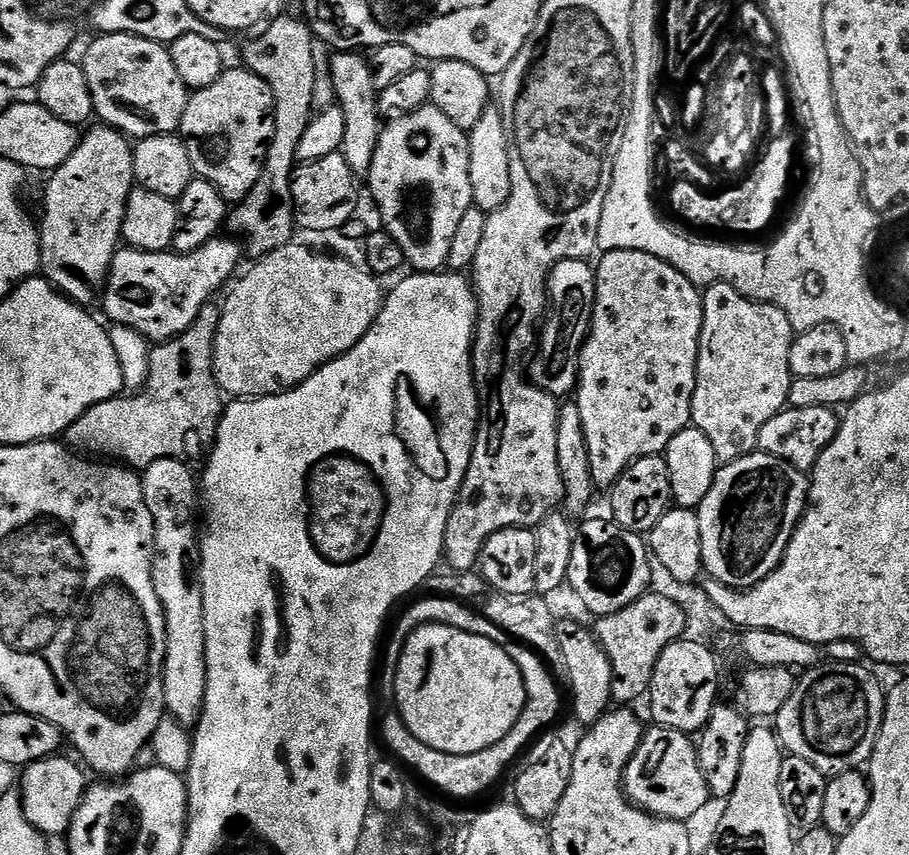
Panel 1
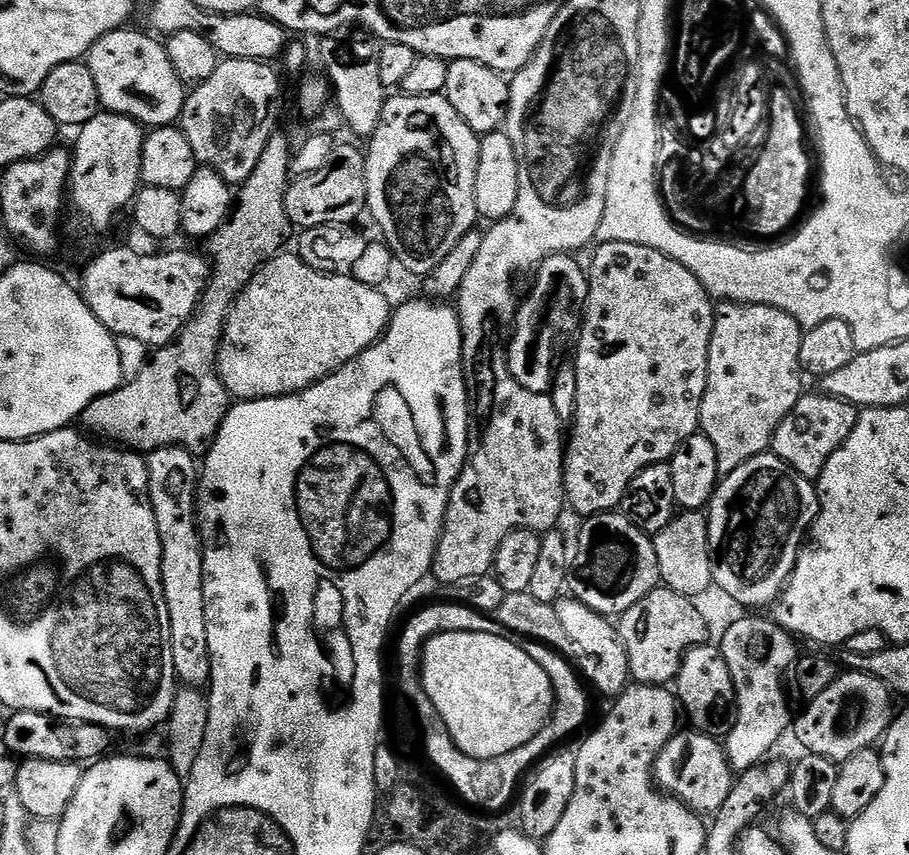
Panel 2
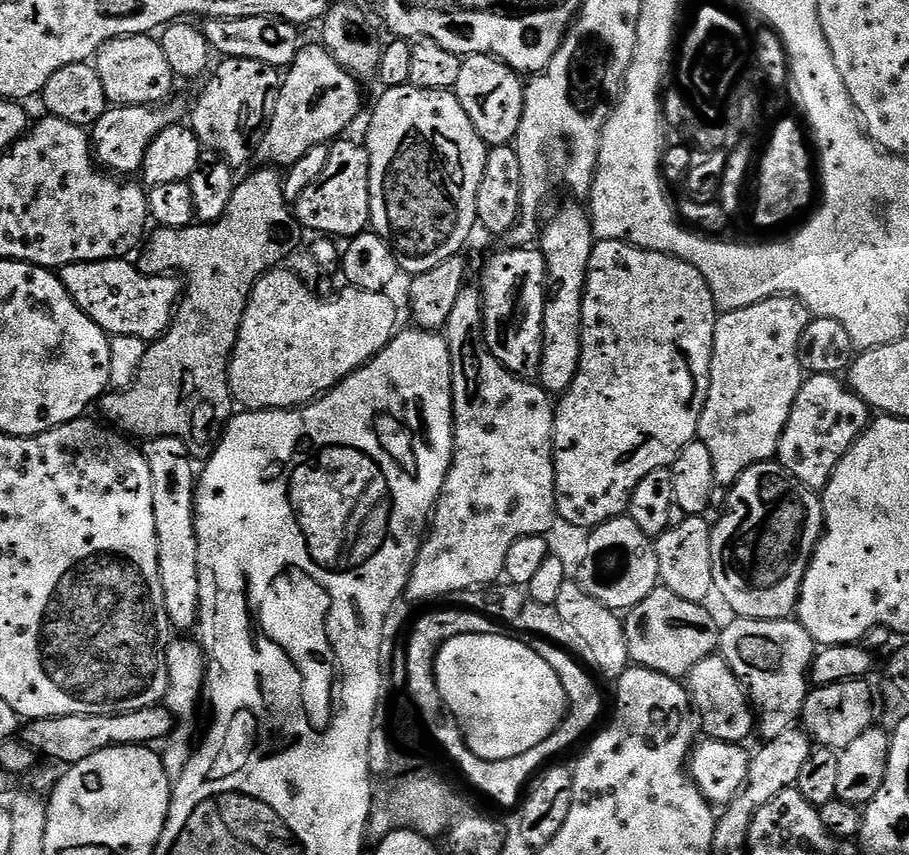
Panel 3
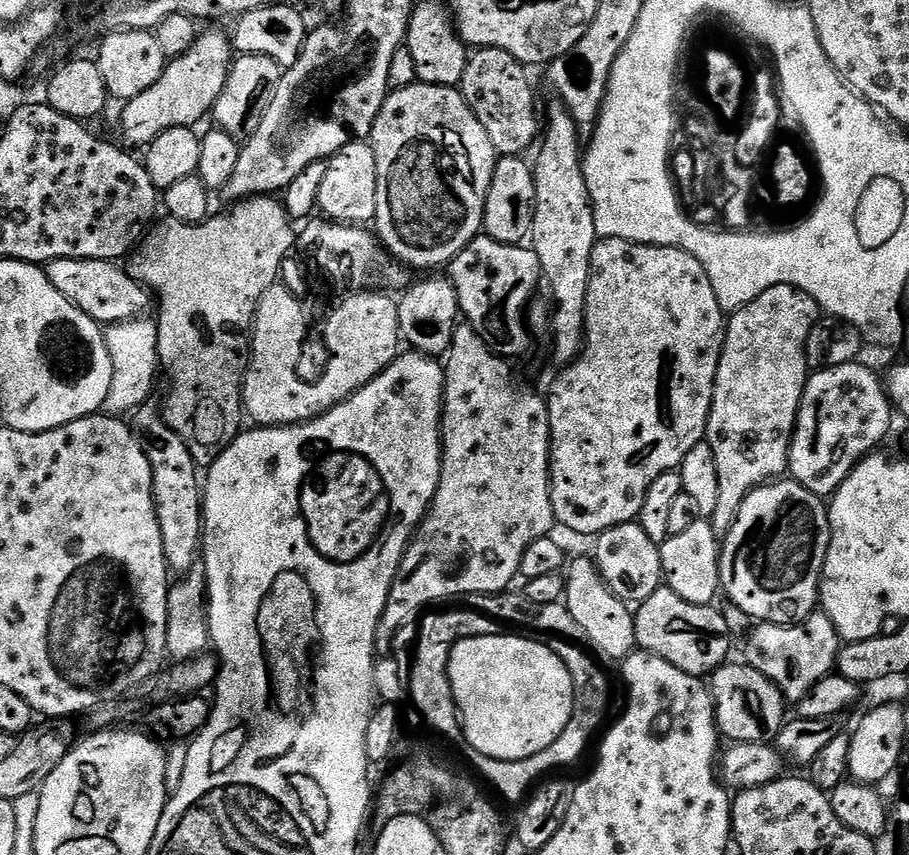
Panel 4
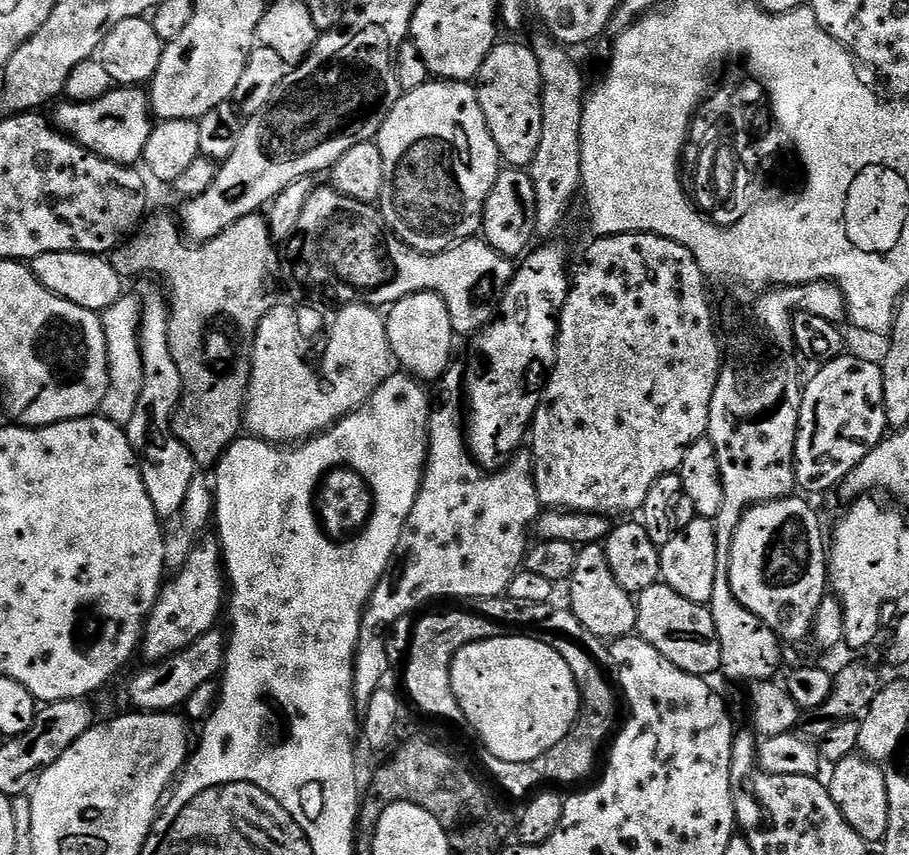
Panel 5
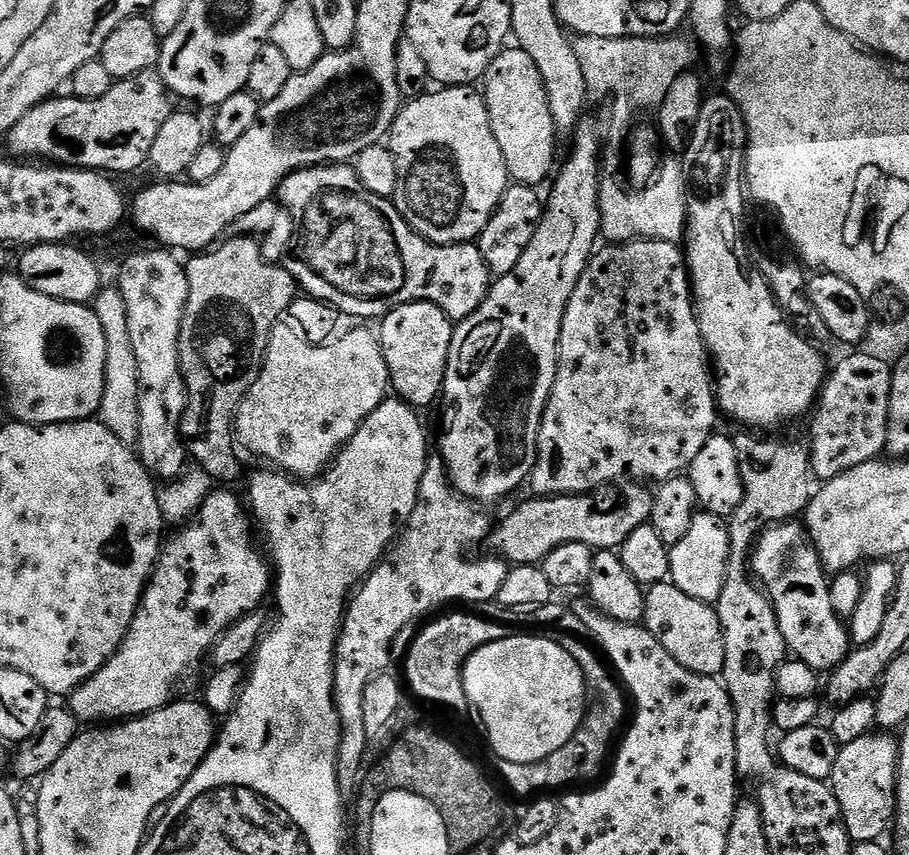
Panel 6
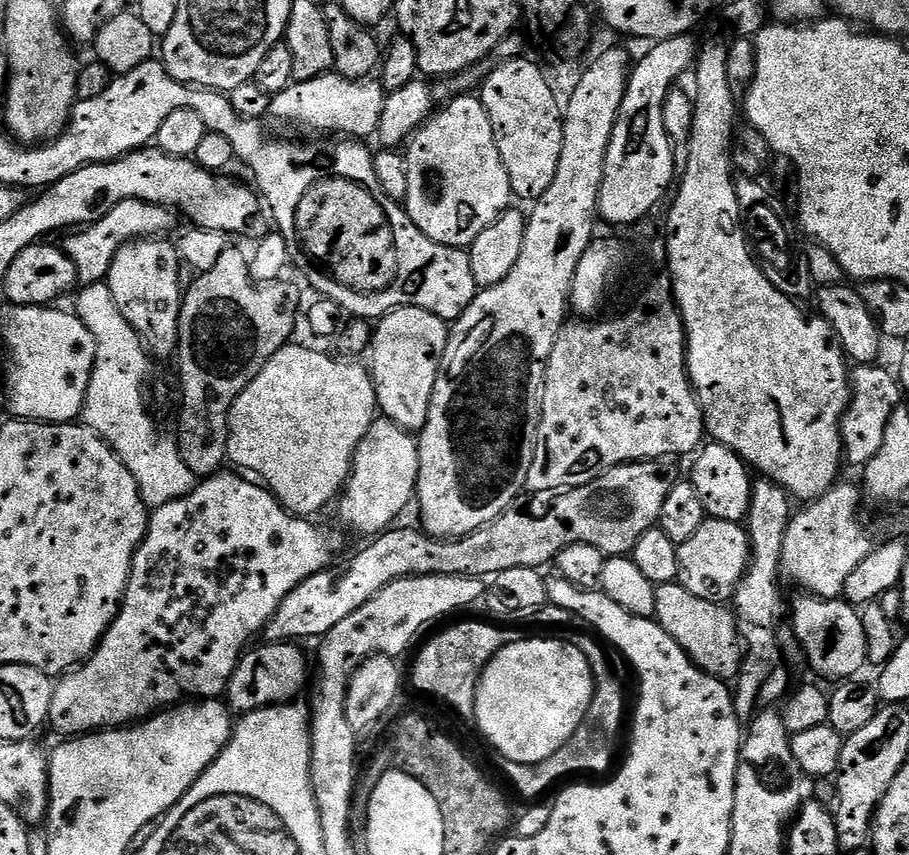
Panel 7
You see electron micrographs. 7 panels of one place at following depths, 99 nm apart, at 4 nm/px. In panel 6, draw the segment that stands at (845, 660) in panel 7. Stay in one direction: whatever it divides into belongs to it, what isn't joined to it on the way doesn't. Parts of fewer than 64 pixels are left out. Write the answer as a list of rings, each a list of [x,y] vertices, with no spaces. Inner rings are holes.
[[[781,522],[765,527],[752,550],[750,563],[755,579],[762,585],[772,602],[772,609],[776,611],[778,626],[782,630],[782,638],[789,653],[795,659],[806,662],[806,666],[810,666],[818,674],[831,673],[849,654],[850,632],[845,621],[834,610],[834,602],[830,602],[830,576],[825,572],[824,563],[820,561],[820,555],[808,538],[808,529],[800,522]]]

